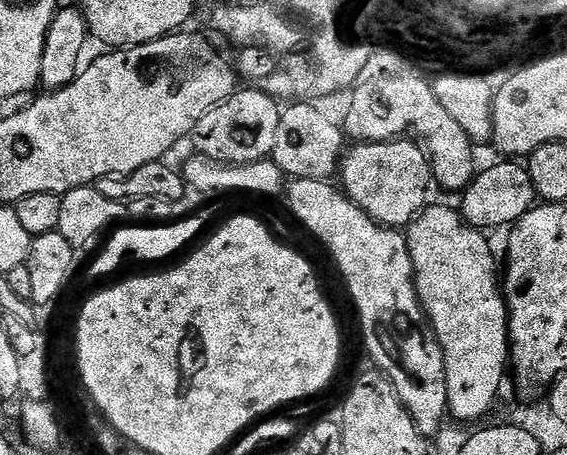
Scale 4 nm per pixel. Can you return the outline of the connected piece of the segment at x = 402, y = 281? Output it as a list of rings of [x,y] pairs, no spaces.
[[[318,177],[293,180],[286,189],[288,205],[297,222],[308,221],[336,251],[356,293],[351,304],[360,316],[364,345],[376,364],[373,366],[387,377],[416,426],[427,437],[435,438],[449,416],[446,363],[416,294],[408,238],[395,228],[377,223],[332,183]]]

